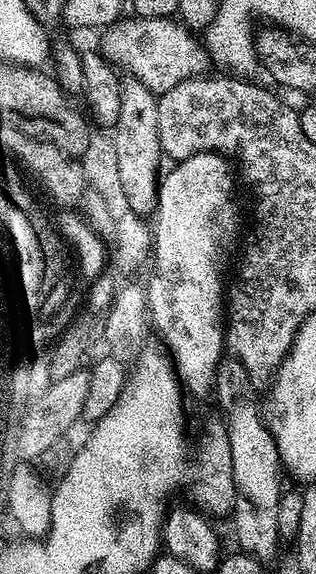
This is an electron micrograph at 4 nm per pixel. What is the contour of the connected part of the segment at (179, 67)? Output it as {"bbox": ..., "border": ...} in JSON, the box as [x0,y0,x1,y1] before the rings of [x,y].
{"bbox":[99,16,209,96],"border":[[[128,16],[107,27],[100,35],[99,53],[117,71],[136,78],[159,96],[178,84],[209,73],[209,55],[197,35],[172,18],[138,18]]]}

